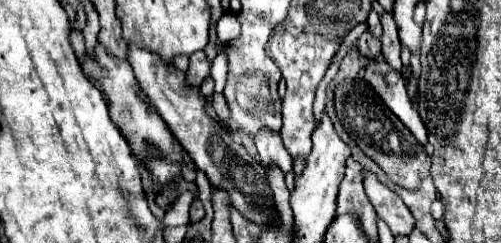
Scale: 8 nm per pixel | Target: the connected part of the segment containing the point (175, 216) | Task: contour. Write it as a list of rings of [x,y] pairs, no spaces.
[[[190,192],[180,195],[174,204],[165,212],[162,221],[164,227],[187,226],[189,223],[189,209],[196,196]]]

